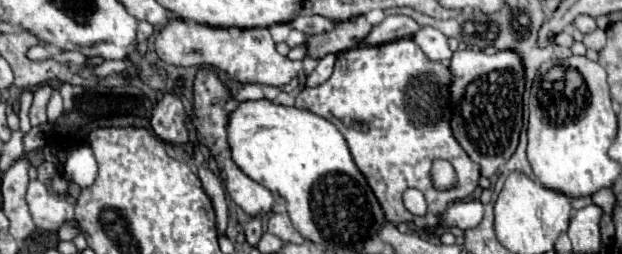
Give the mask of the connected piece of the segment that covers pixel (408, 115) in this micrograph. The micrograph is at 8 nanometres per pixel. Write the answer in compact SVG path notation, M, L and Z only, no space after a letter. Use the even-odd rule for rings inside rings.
M402 38L402 40L378 44L378 46L358 46L354 50L346 50L338 54L332 76L316 88L304 88L296 96L296 108L310 110L326 118L340 130L340 134L348 142L350 154L358 170L364 174L368 186L378 198L382 212L390 224L398 226L400 222L406 222L406 224L414 224L418 230L436 228L448 204L468 198L476 190L478 178L480 178L480 166L470 160L470 156L458 144L450 128L450 120L452 120L450 84L452 84L452 72L446 64L426 58L422 48L412 38ZM438 158L448 160L456 170L458 182L450 190L438 190L432 184L432 162ZM406 188L416 188L426 196L428 214L424 218L418 218L404 208L402 192Z

